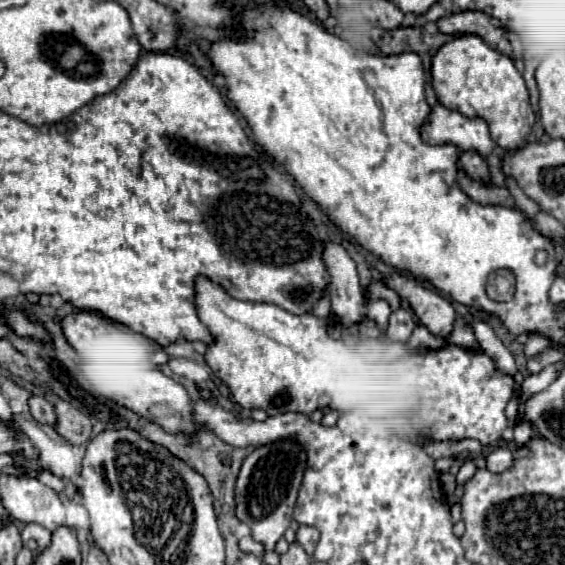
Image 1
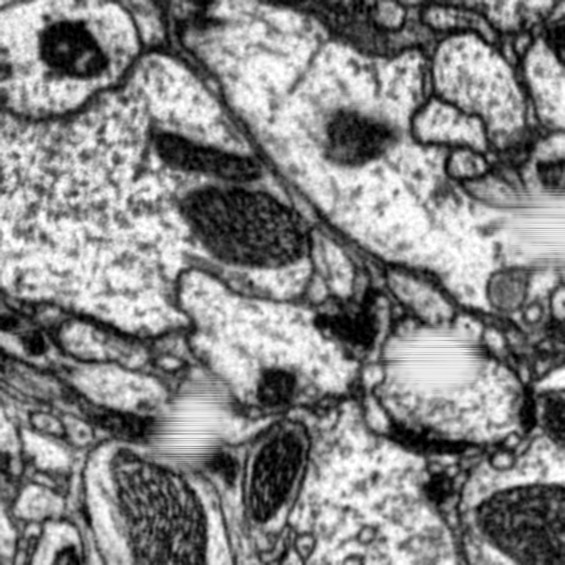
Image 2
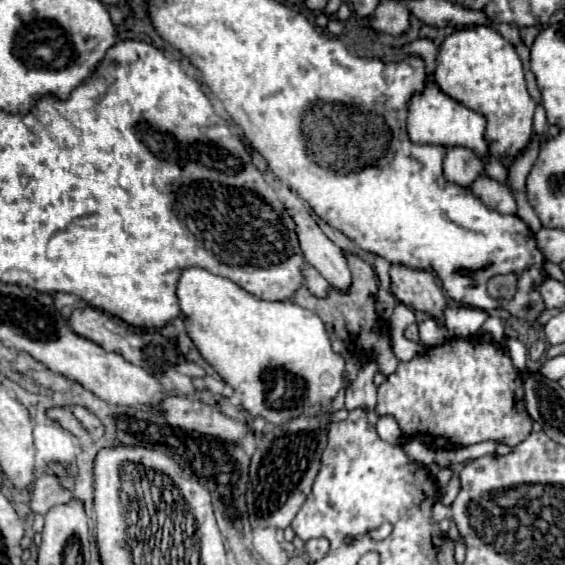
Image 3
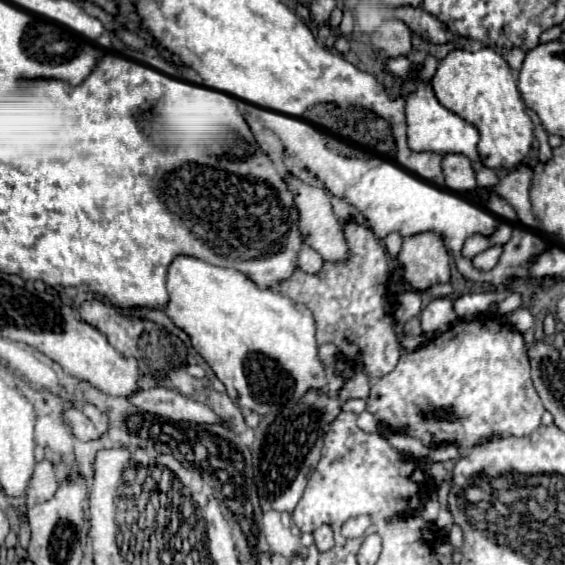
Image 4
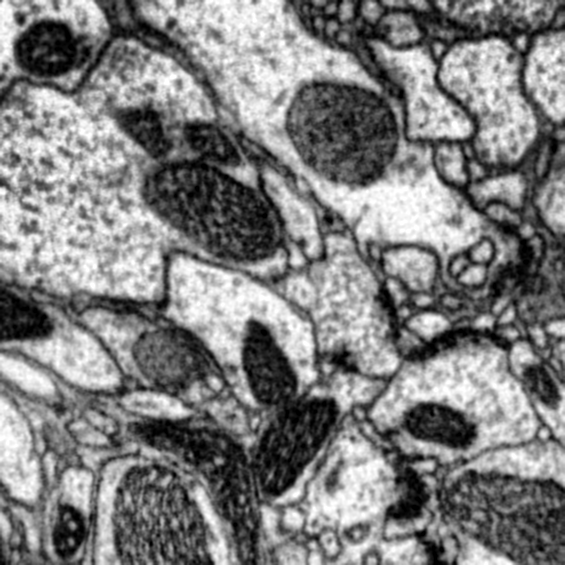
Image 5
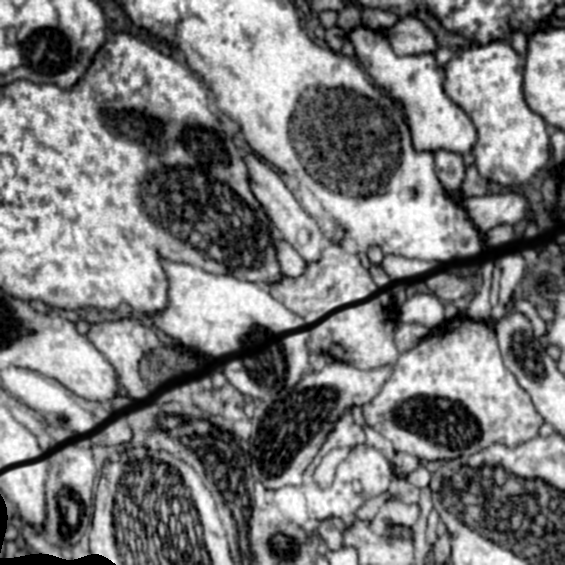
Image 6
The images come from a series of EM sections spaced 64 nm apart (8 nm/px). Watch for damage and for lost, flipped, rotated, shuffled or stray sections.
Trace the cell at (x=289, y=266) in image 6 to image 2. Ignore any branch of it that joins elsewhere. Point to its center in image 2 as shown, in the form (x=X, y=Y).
(x=318, y=292)

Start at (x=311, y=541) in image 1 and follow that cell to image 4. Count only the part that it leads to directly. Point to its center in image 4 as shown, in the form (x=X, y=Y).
(x=324, y=535)

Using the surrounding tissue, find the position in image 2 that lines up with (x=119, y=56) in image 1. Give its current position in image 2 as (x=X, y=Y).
(x=127, y=57)

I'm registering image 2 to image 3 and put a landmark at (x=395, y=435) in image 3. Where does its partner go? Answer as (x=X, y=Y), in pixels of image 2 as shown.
(x=386, y=433)

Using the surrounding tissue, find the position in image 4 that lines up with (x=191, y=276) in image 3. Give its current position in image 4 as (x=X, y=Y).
(x=186, y=269)

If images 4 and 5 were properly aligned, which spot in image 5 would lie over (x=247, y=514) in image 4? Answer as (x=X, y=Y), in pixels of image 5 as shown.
(x=242, y=514)

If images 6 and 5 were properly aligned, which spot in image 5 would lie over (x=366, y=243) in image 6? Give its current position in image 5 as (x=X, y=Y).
(x=360, y=230)

